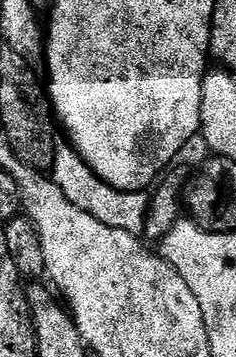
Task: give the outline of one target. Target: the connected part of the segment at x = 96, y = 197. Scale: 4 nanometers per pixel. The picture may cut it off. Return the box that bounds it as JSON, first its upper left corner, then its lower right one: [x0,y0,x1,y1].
[51,141,150,236]

